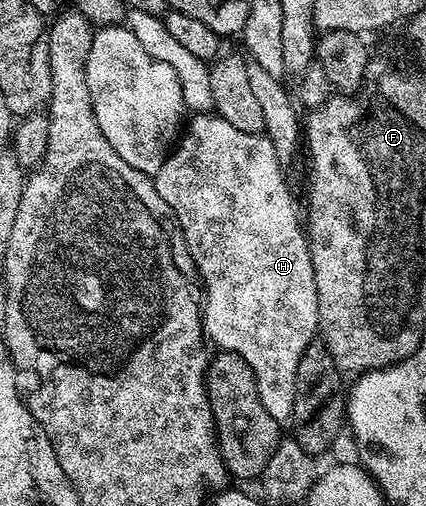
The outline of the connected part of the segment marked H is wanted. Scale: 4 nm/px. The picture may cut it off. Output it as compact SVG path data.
M197 112L192 117L153 183L176 216L188 257L193 257L201 273L203 325L208 341L222 351L238 354L249 365L263 408L285 424L290 421L295 404L295 374L300 357L319 334L309 240L302 219L297 219L297 206L281 172L283 164L275 156L275 144L264 133L239 132L216 112Z

